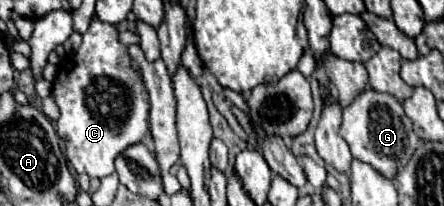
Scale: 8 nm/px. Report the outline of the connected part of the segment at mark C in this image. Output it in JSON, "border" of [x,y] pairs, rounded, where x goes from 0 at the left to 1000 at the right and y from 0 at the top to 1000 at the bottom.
{"border":[[[209,87],[200,146],[187,165],[182,233],[146,282],[133,320],[128,388],[119,398],[115,447],[124,505],[133,515],[137,563],[124,592],[128,650],[146,699],[146,748],[160,806],[178,845],[200,845],[205,864],[236,864],[259,835],[259,767],[291,709],[322,689],[336,641],[336,485],[331,437],[322,417],[322,379],[313,320],[304,320],[300,282],[286,252],[286,223],[268,204],[268,155],[255,117],[236,117],[223,87]]]}

